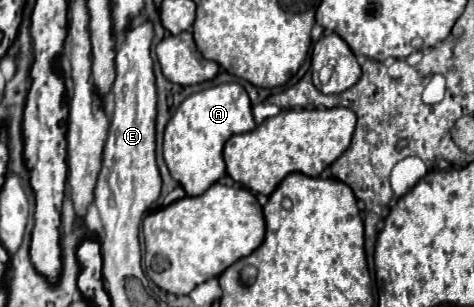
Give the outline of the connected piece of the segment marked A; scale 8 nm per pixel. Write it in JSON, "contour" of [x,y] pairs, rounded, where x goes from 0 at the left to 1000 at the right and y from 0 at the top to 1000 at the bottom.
{"contour":[[[475,267],[424,300],[403,306],[382,332],[373,365],[361,378],[348,417],[348,463],[344,463],[344,508],[361,573],[390,612],[395,638],[428,632],[445,599],[475,573],[475,528],[470,528],[470,476],[475,463],[513,430],[530,430],[534,365],[530,326],[517,287],[500,267]]]}

